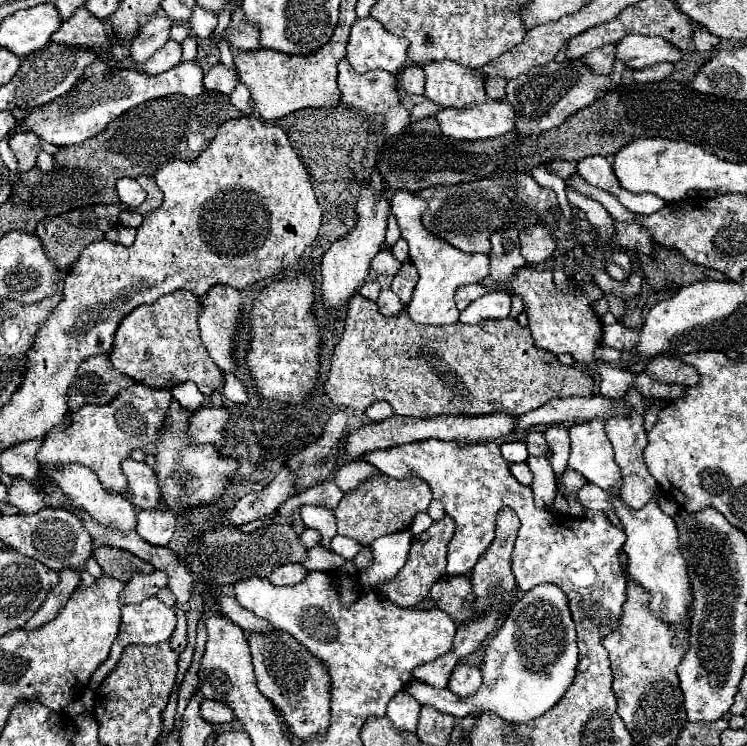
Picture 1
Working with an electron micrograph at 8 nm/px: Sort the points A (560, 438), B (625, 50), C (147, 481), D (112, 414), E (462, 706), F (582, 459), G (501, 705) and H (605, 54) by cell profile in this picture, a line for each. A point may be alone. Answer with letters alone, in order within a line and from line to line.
A
B
C
D
E G
F
H

